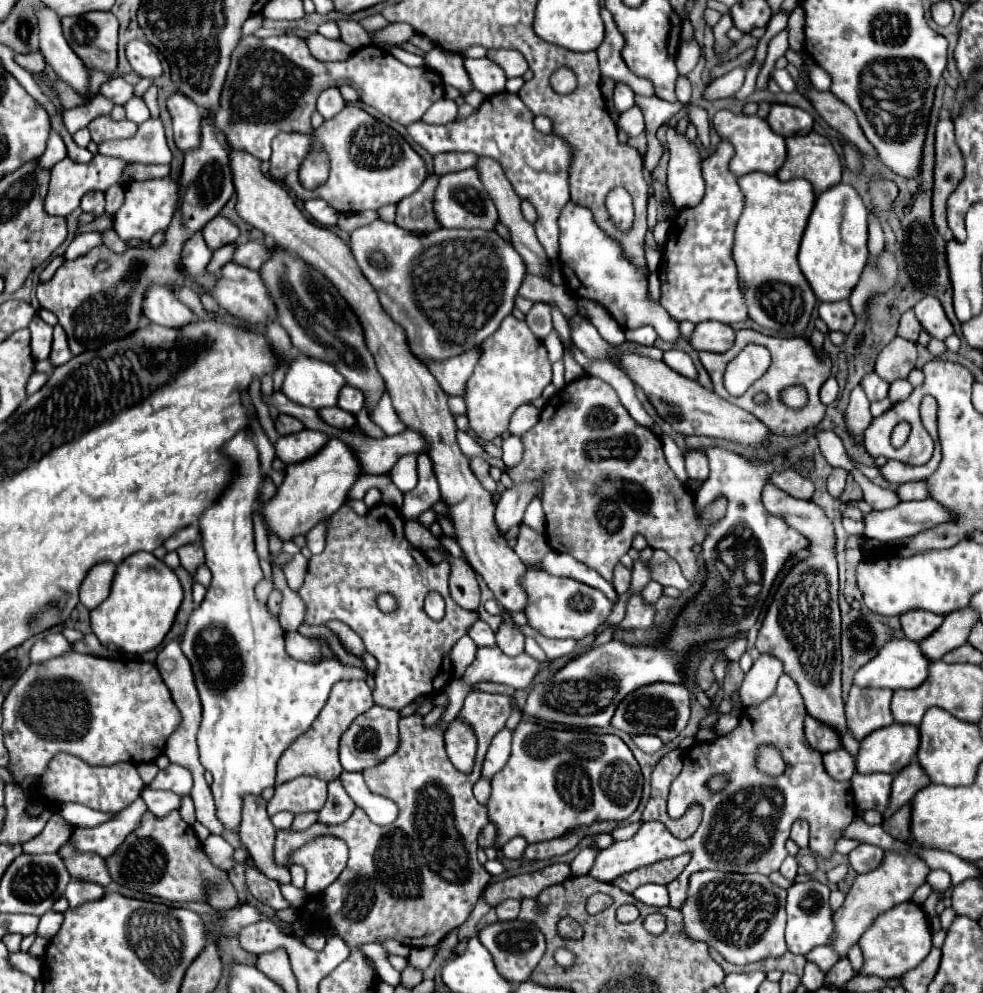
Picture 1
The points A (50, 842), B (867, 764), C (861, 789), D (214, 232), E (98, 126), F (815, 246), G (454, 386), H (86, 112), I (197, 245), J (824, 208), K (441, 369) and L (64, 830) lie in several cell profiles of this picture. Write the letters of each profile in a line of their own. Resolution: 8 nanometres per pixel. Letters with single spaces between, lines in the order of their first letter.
A L
B
C
D
E
F J
G K
H
I

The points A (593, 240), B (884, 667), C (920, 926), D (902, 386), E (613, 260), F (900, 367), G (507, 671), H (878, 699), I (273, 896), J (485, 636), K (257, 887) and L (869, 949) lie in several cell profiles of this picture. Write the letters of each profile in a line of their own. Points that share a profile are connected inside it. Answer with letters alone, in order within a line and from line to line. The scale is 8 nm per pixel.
A E
B
C L
D
F
G
H
I K
J

